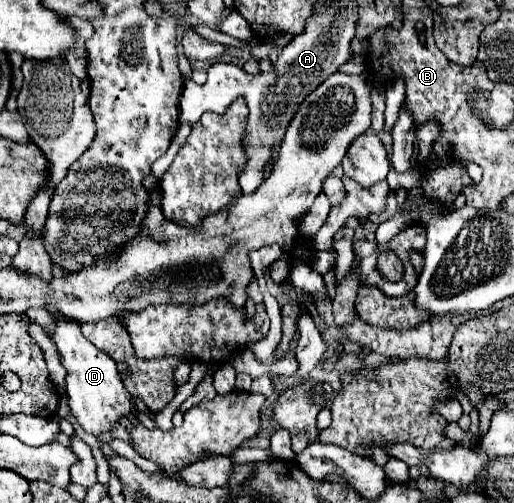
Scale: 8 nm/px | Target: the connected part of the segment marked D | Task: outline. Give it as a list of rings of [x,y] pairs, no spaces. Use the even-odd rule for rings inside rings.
[[[57,320],[53,340],[67,370],[67,396],[69,396],[71,414],[87,434],[93,436],[107,434],[119,424],[119,420],[133,416],[133,398],[125,390],[117,374],[115,360],[103,354],[101,350],[97,350],[91,342],[87,342],[87,338],[83,338],[79,330],[79,322]]]

